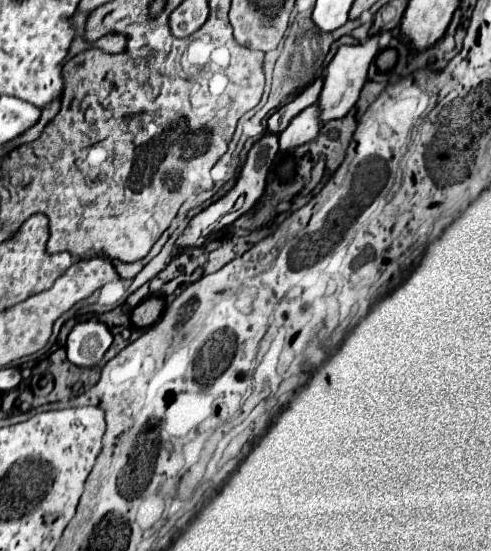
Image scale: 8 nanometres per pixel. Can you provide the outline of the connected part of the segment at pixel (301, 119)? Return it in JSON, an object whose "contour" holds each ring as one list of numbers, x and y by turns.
{"contour":[[310,105,308,109,304,109,302,113,298,113,298,117,294,117,292,123,278,137,278,141,280,141,280,153,286,153,286,151,290,151,294,147,310,143,312,139,316,139,318,131,320,131,318,107]]}

